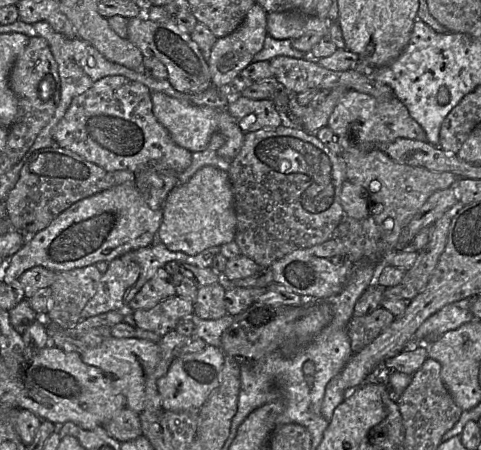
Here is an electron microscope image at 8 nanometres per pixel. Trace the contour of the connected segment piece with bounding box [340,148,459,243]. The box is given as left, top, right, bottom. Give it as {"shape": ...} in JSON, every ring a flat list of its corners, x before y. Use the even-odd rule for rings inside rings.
{"shape":[[347,148,340,155,346,164,346,178,367,192,368,204,382,204,382,213,371,215,387,243,397,243,403,228,428,198,439,190,454,187,459,179,451,172,437,172,424,167,410,166,391,159,379,149,360,150]]}

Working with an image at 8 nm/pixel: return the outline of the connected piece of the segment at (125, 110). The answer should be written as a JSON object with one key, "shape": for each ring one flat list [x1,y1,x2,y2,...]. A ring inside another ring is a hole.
{"shape":[[107,76,76,96,52,130,54,144,107,171,137,173,144,169,174,172,176,177,191,164,192,153,172,140,155,118,150,90,124,76]]}

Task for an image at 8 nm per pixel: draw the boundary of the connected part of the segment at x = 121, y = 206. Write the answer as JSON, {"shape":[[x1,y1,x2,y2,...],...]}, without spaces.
{"shape":[[122,184,82,199,61,212,46,228,28,236,23,246,2,267,2,282,11,283,32,267,41,266,55,273,110,262,125,253,151,246,157,241,163,208,152,210,135,184]]}

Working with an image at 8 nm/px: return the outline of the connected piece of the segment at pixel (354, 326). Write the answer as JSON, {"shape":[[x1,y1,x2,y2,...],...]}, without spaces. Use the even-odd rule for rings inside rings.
{"shape":[[383,307,366,315,352,316,347,325,352,353,371,343,394,319,395,316]]}

